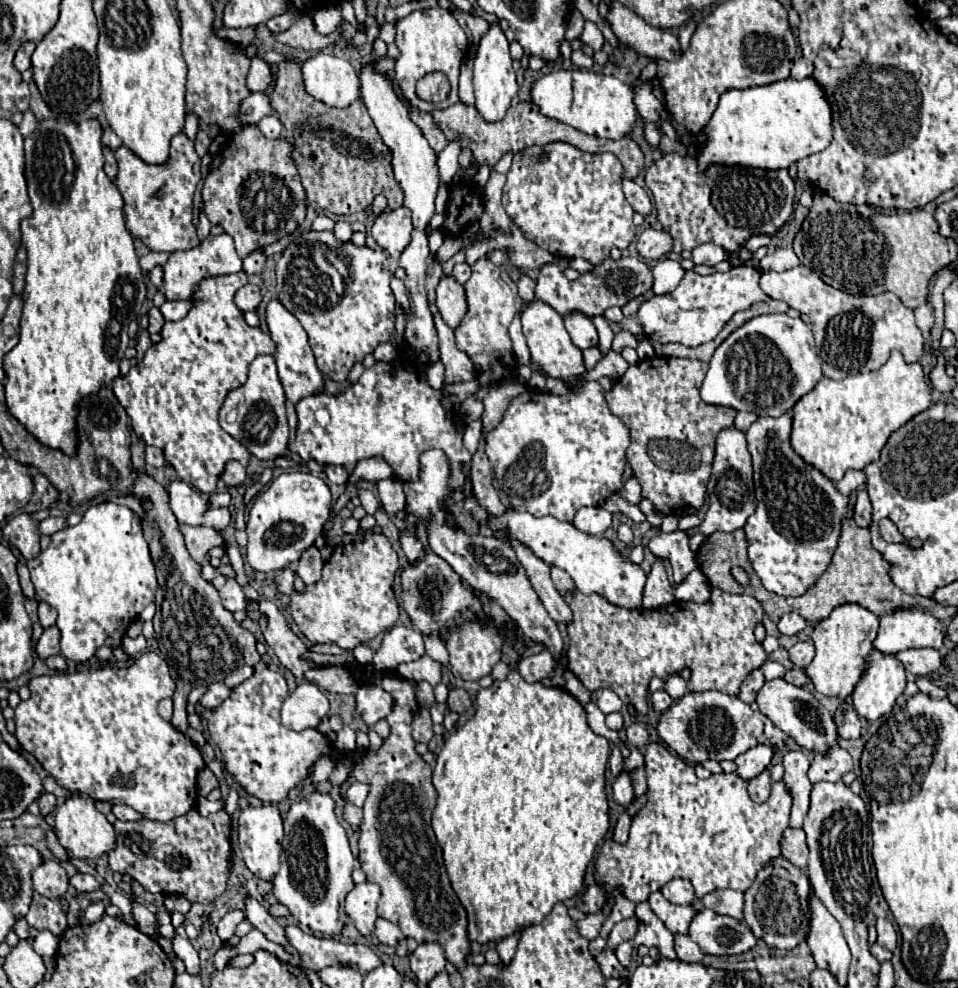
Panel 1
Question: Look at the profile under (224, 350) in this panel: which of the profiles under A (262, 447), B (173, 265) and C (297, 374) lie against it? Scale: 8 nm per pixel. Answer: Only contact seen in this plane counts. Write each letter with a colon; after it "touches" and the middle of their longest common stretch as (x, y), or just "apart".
A: touches (226, 396)
B: touches (211, 276)
C: touches (273, 342)

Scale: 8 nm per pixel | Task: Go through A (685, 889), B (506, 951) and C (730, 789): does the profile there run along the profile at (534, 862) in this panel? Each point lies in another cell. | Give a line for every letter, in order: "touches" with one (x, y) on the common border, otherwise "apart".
A: apart
B: touches (508, 936)
C: touches (598, 848)

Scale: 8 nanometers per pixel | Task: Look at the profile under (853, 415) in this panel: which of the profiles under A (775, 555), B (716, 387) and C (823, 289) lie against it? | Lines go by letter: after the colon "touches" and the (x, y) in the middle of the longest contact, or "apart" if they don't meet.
A: touches (800, 456)
B: touches (806, 393)
C: touches (874, 369)

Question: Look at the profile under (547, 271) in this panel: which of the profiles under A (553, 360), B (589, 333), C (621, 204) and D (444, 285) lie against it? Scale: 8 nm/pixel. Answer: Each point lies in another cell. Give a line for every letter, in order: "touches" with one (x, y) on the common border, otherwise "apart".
A: touches (549, 305)
B: touches (578, 312)
C: touches (602, 261)
D: apart

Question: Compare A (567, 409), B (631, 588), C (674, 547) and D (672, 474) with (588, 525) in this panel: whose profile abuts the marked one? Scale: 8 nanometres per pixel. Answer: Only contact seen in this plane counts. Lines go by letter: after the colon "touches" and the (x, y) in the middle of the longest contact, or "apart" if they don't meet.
A: touches (585, 506)
B: touches (584, 531)
C: apart
D: apart

